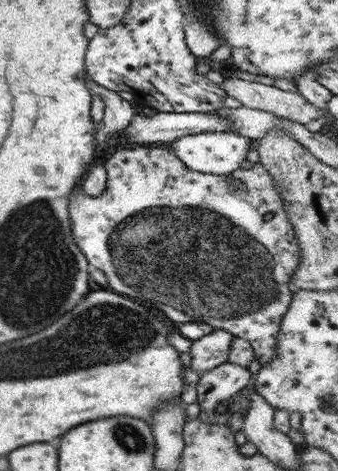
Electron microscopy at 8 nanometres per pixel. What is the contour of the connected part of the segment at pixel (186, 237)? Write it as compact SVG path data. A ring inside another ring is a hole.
M151 143L120 146L103 159L103 164L106 169L107 182L106 189L101 195L90 197L84 195L82 191L72 190L68 204L72 239L78 251L85 255L90 269L99 269L104 273L107 278L106 287L109 291L127 295L127 299L139 299L139 303L159 303L159 307L163 307L163 315L167 315L167 319L173 319L176 325L199 320L213 330L227 331L232 336L244 339L251 345L253 358L259 363L259 366L269 363L275 357L275 335L280 331L283 313L287 311L294 290L290 283L291 275L293 275L297 263L300 262L300 250L297 238L295 238L295 230L289 224L282 198L276 191L269 172L258 162L253 164L250 169L235 169L228 175L199 173L187 169L169 146ZM228 179L239 181L241 187L232 187L228 183Z

